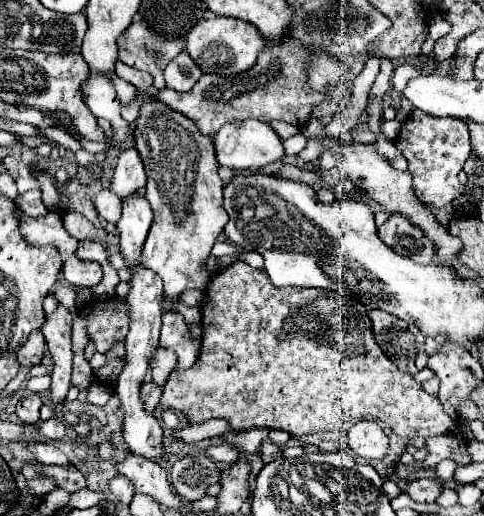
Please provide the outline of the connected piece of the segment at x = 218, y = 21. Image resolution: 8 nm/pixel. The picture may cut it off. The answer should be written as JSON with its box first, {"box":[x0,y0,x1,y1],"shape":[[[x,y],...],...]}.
{"box":[188,17,264,75],"shape":[[[212,17],[196,23],[188,33],[188,55],[196,61],[202,73],[216,73],[216,75],[240,75],[252,69],[258,61],[258,55],[264,51],[264,41],[254,25],[240,21],[240,19],[226,19],[226,17]]]}

